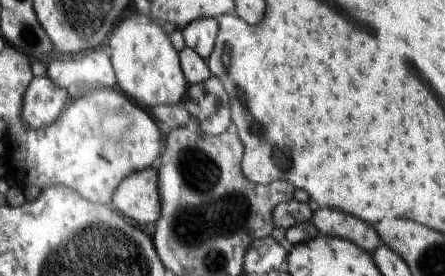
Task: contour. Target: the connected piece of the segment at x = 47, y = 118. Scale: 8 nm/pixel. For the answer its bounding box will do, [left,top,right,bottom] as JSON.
[23,76,69,130]

